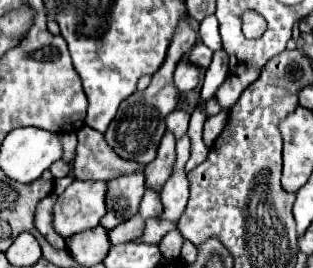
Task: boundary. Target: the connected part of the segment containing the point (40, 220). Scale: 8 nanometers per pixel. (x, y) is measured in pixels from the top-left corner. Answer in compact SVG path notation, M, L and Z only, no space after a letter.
M49 194L41 204L37 204L37 214L35 214L35 228L41 232L41 236L53 246L53 248L65 248L65 240L53 230L53 214L51 208L57 200L57 194Z

